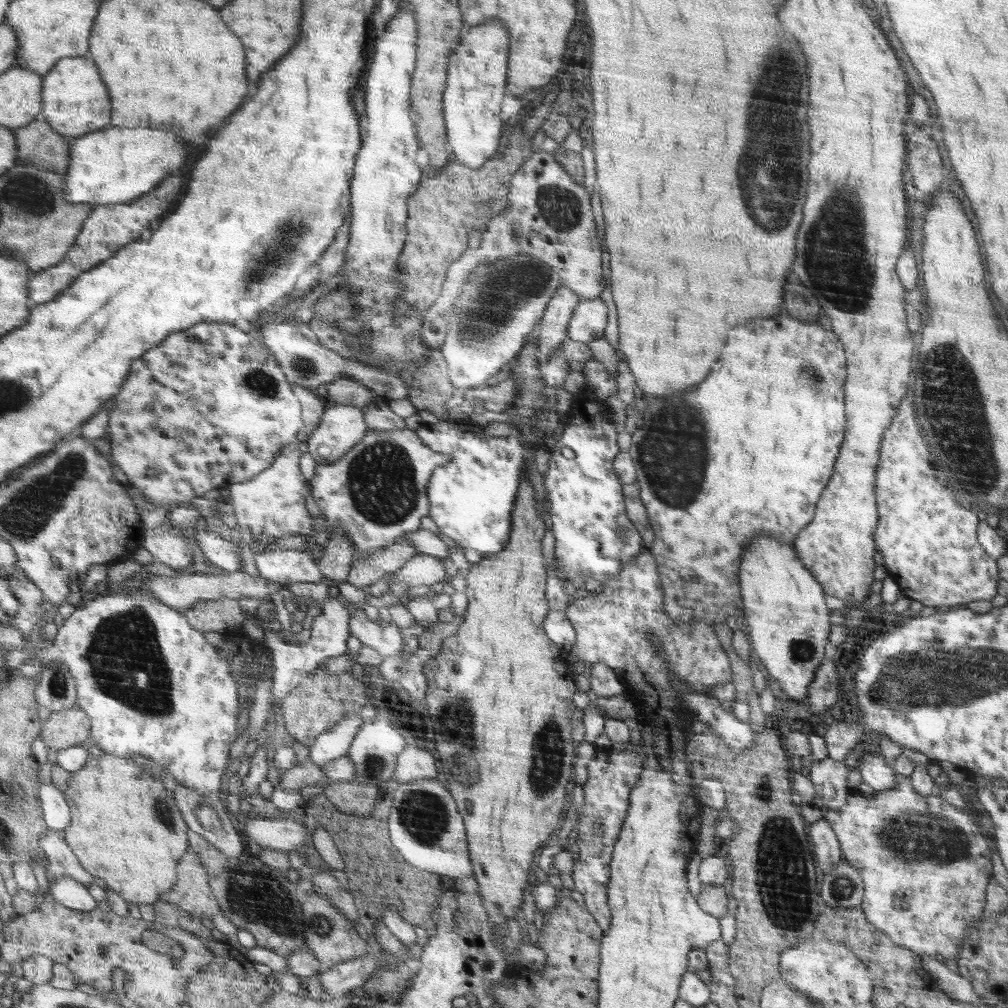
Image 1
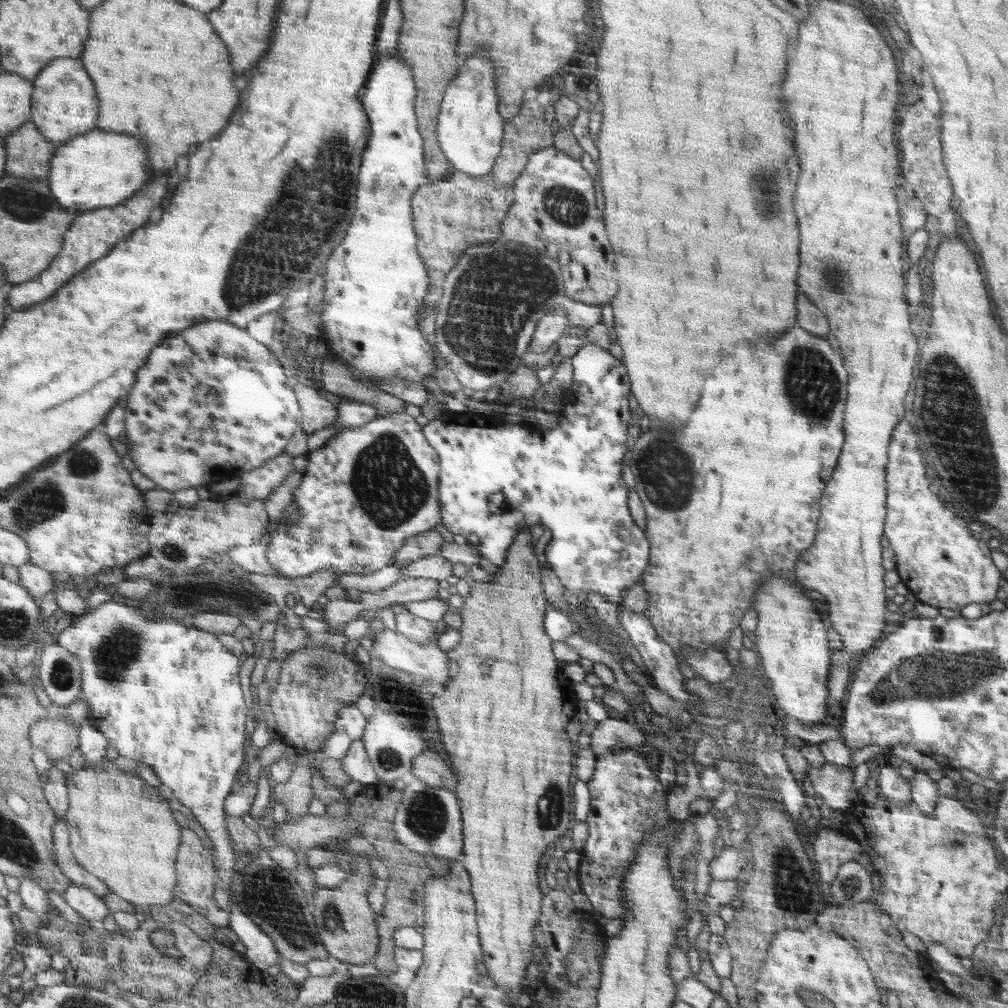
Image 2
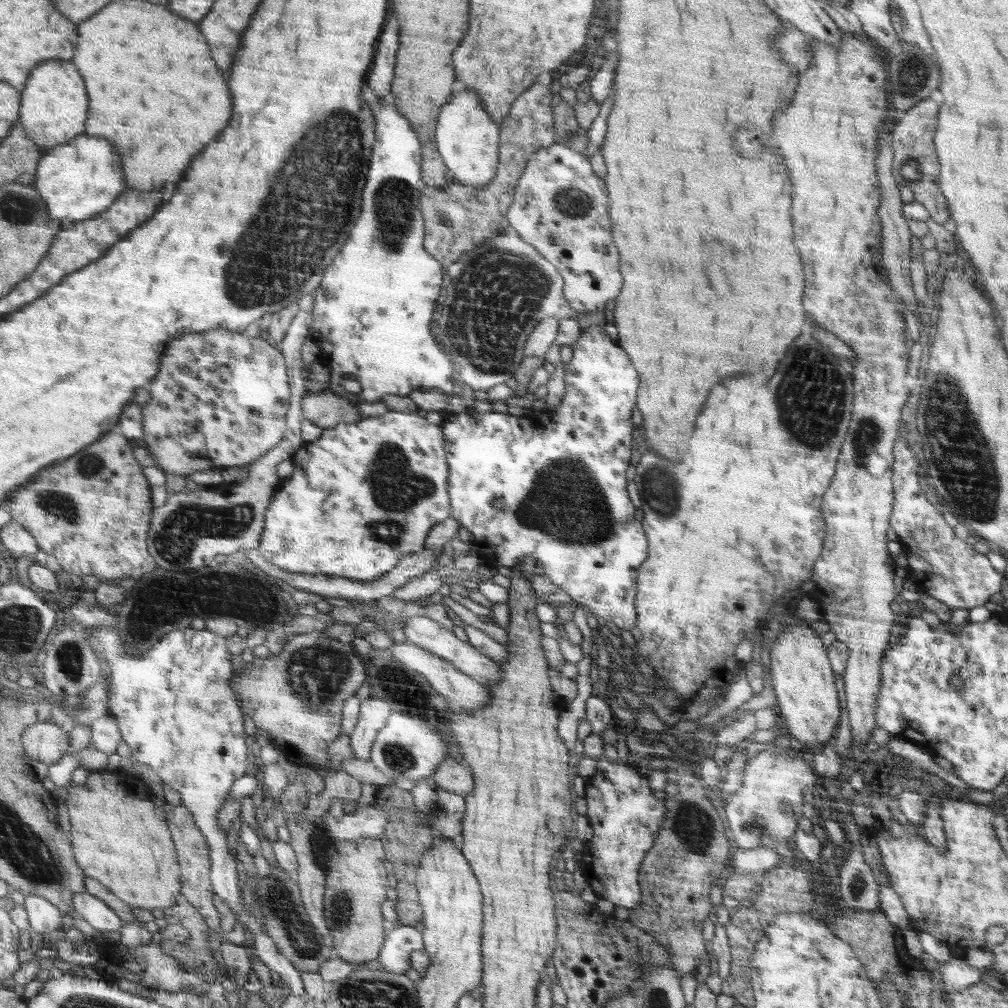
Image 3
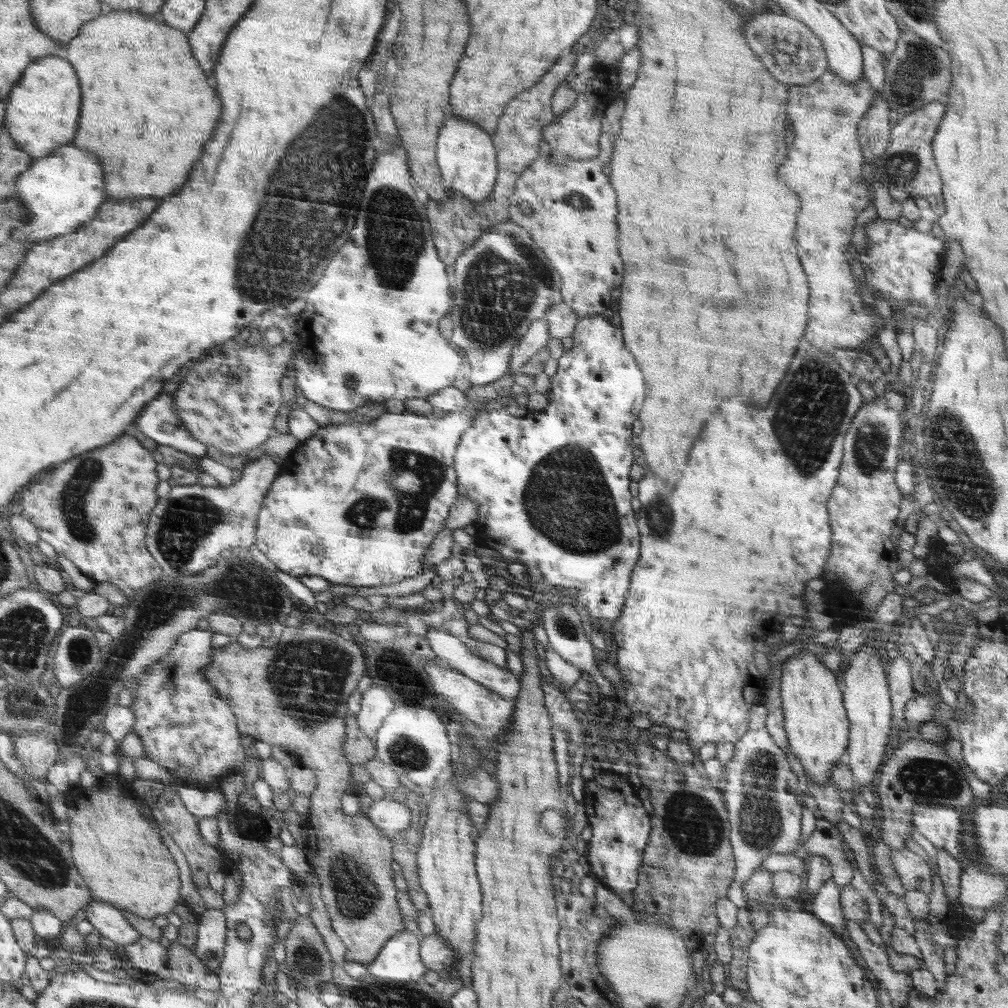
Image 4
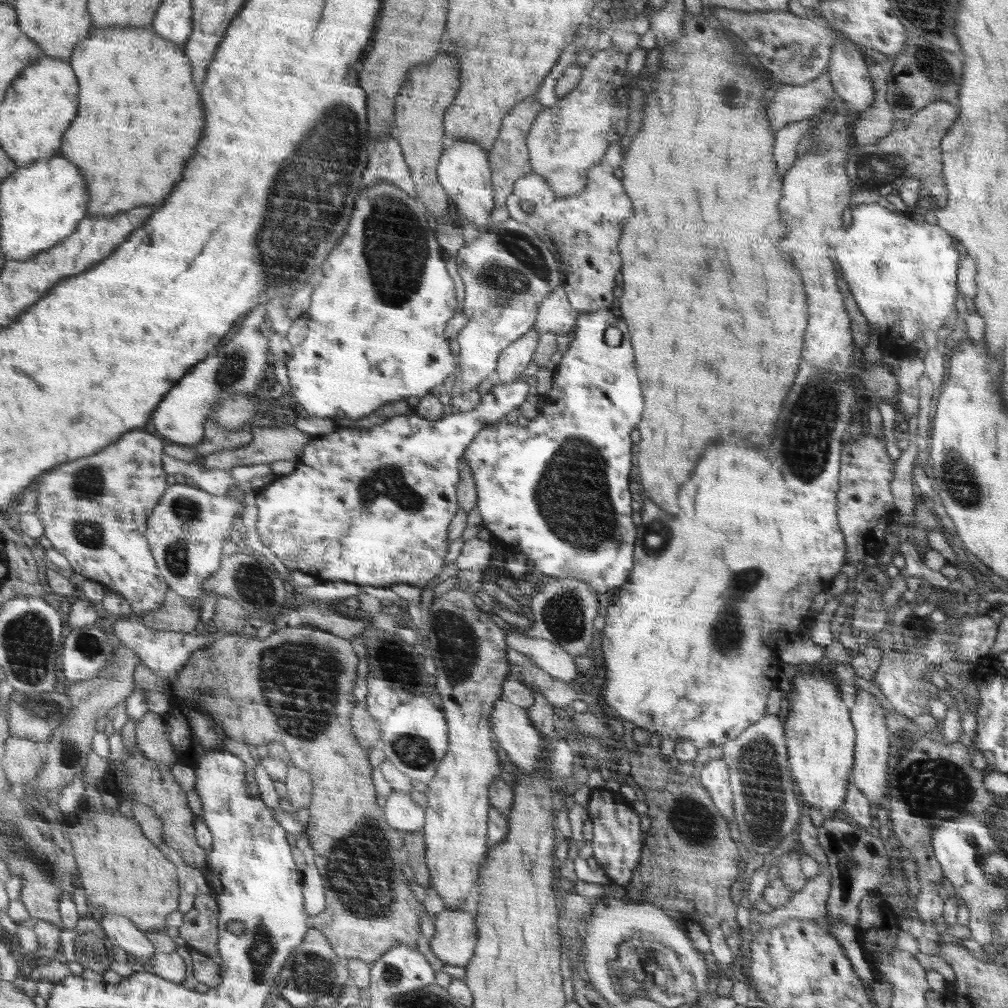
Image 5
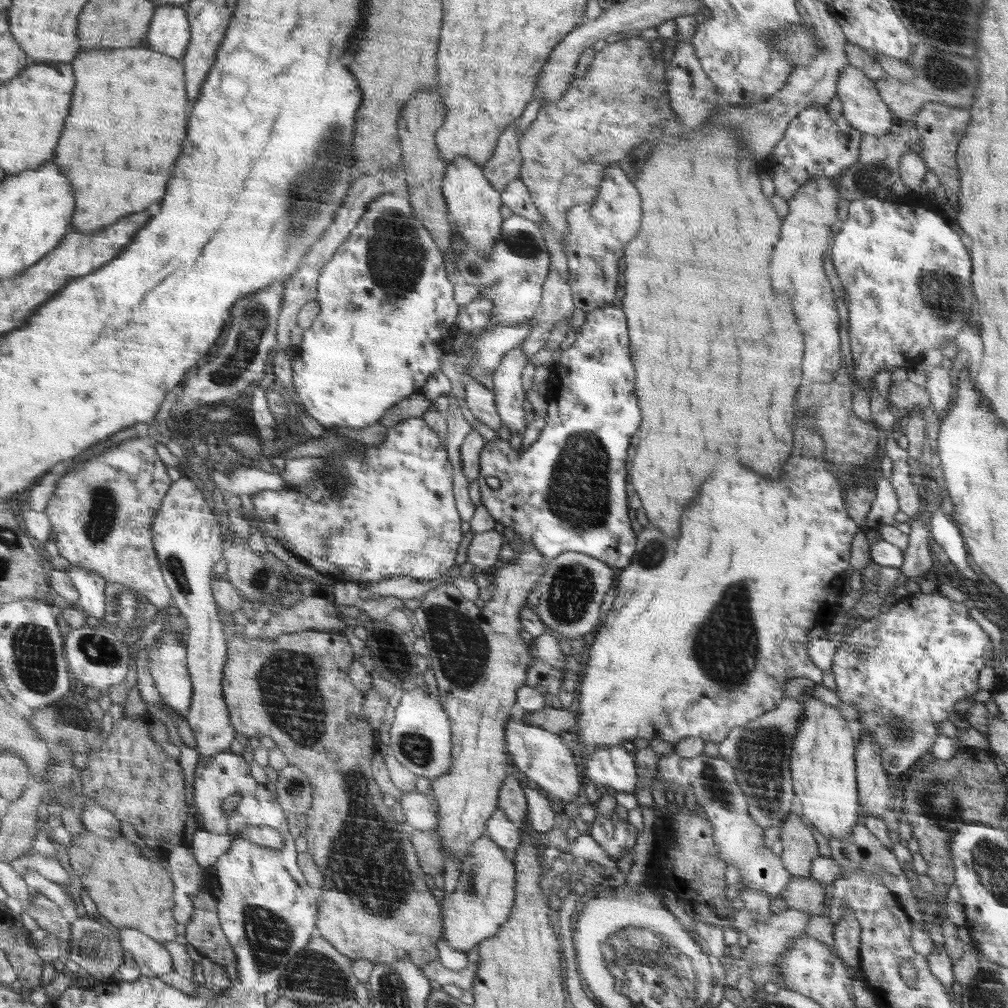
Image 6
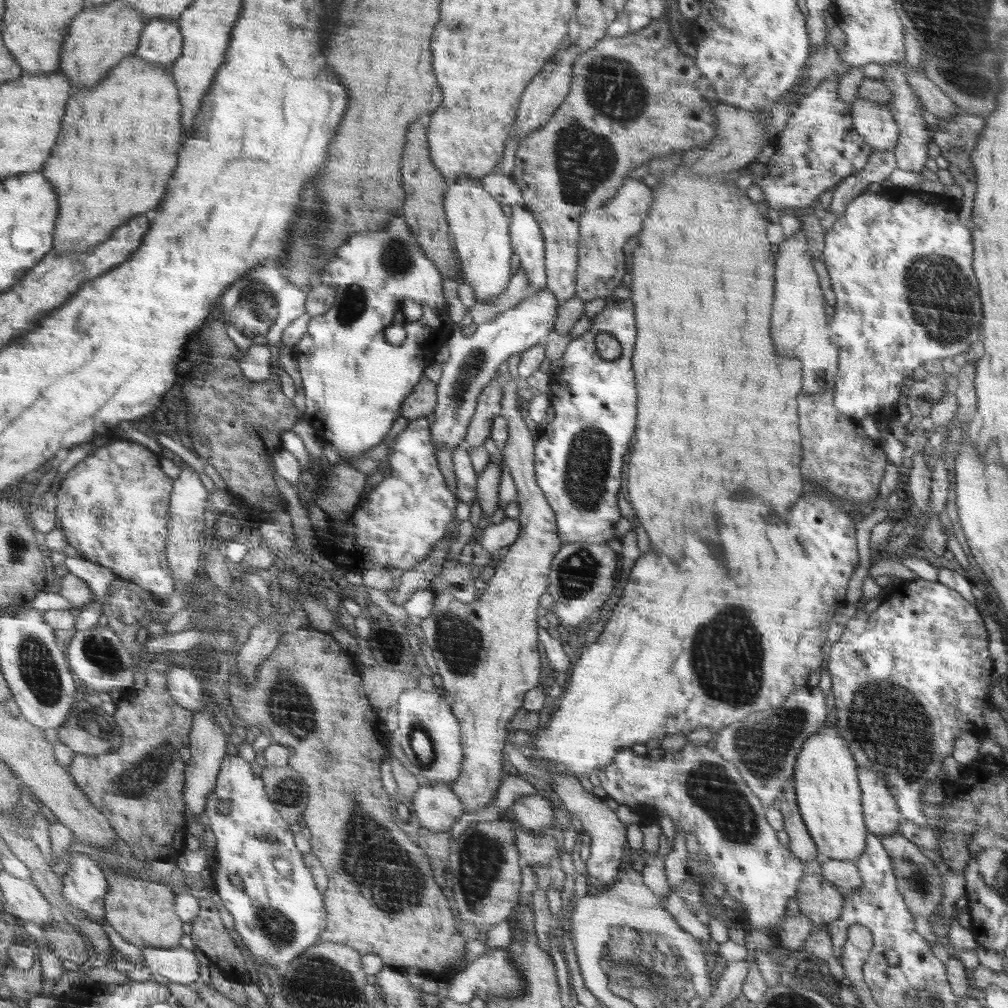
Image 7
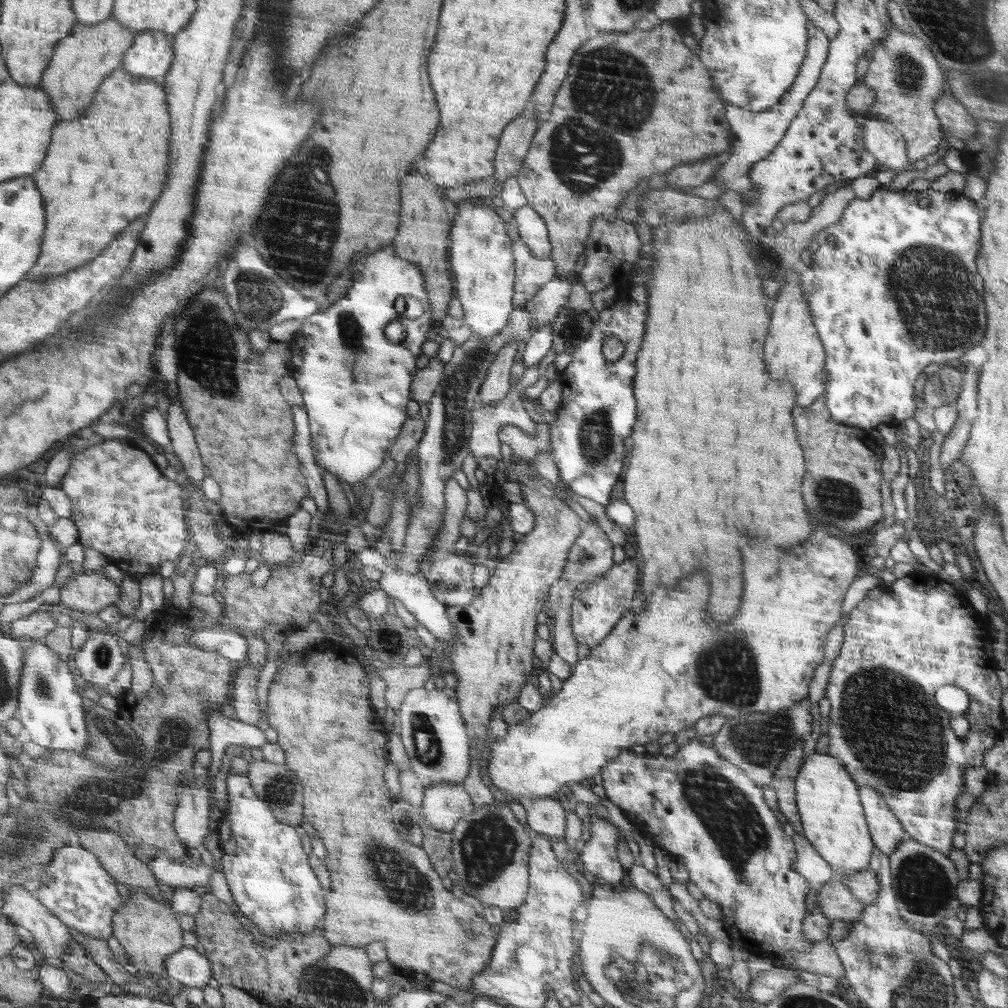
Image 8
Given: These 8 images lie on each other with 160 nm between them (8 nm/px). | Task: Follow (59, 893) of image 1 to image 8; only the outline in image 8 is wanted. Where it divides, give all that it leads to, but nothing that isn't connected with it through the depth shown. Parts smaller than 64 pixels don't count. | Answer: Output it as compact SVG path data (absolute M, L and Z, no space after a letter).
M184 947L168 957L164 979L173 977L184 986L203 990L216 984L213 972L213 963L208 956L200 954L195 947Z

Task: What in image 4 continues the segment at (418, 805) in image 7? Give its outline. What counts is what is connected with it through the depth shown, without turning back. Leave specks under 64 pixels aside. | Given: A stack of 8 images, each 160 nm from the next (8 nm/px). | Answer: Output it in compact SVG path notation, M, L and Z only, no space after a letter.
M385 796L378 802L374 801L367 808L367 817L382 832L389 834L404 830L411 823L410 809L390 796Z

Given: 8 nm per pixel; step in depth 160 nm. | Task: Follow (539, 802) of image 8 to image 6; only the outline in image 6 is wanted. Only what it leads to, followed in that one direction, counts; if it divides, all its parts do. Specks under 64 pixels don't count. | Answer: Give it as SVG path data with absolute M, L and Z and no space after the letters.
M512 775L508 776L506 782L503 782L503 788L500 789L499 805L500 811L517 827L522 826L528 814L528 807L521 784Z

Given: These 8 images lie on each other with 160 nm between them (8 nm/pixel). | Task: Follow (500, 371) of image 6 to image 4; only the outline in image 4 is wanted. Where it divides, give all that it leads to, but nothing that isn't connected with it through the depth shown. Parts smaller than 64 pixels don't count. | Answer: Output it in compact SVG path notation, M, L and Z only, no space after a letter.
M542 318L534 321L527 334L519 341L513 349L513 360L511 368L514 372L520 372L524 364L534 356L539 350L547 346L550 337L550 330L547 320Z

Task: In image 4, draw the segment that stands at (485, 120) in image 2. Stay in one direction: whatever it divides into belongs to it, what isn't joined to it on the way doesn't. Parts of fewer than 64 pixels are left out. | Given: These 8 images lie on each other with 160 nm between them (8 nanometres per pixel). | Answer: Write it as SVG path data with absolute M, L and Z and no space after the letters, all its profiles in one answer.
M448 115L438 136L438 156L444 182L463 200L482 202L492 192L496 180L496 146L492 134L468 119Z

